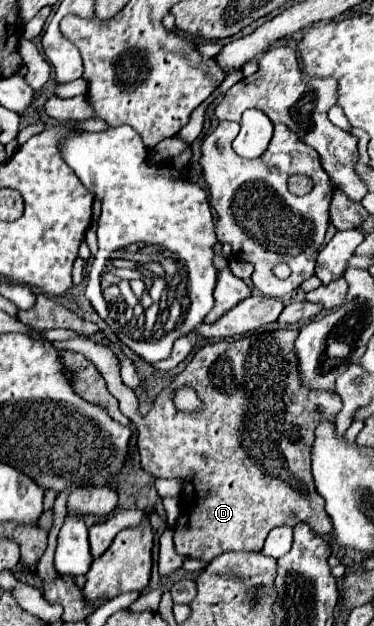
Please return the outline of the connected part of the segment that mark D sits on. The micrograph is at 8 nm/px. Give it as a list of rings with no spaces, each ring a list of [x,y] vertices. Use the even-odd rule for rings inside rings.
[[[289,327],[253,333],[239,341],[219,341],[205,345],[201,351],[197,351],[185,371],[173,379],[171,387],[157,395],[153,409],[146,415],[139,414],[138,398],[131,388],[123,384],[120,365],[109,347],[97,345],[83,337],[53,343],[57,349],[79,351],[95,363],[107,383],[108,391],[118,400],[120,411],[135,423],[139,431],[137,447],[141,455],[141,467],[155,477],[175,477],[183,481],[185,491],[181,493],[181,517],[175,527],[175,551],[179,555],[207,563],[225,551],[261,551],[261,545],[271,529],[281,525],[295,527],[299,521],[313,527],[313,531],[319,535],[331,533],[331,521],[311,477],[311,449],[317,425],[321,421],[335,421],[343,401],[339,395],[301,387],[297,377],[297,359],[293,353],[297,333],[297,329]],[[181,385],[195,387],[199,397],[205,401],[205,409],[201,413],[187,415],[175,409],[171,393]]]

